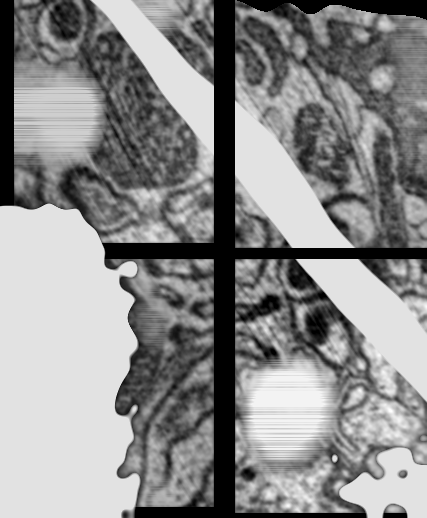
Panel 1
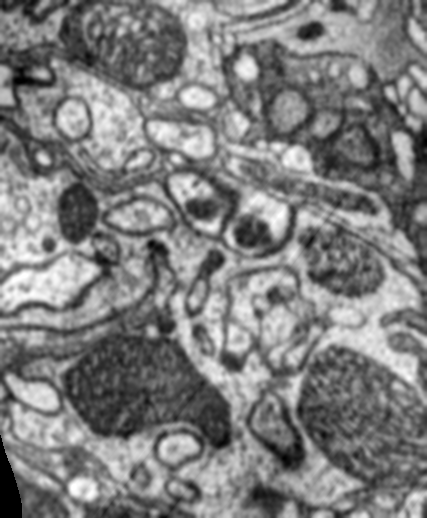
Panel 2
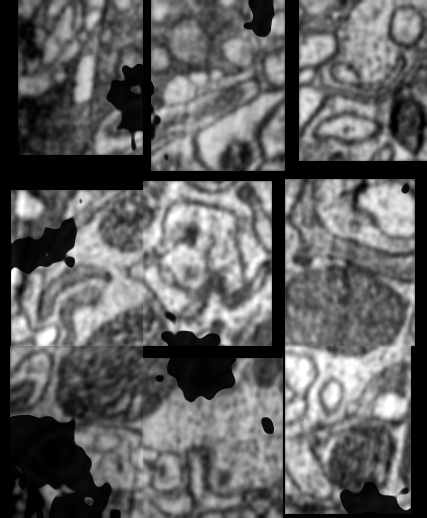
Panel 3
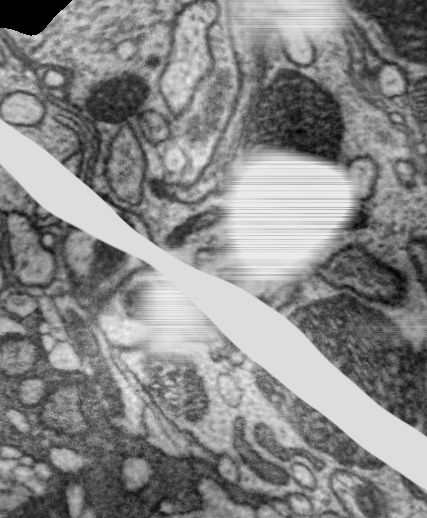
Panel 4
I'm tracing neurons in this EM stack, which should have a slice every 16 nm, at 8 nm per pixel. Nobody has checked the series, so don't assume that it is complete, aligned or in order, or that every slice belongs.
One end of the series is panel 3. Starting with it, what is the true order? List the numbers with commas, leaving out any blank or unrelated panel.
3, 2, 1, 4

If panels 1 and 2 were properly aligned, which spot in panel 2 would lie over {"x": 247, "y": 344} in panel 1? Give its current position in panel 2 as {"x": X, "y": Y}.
{"x": 168, "y": 278}

